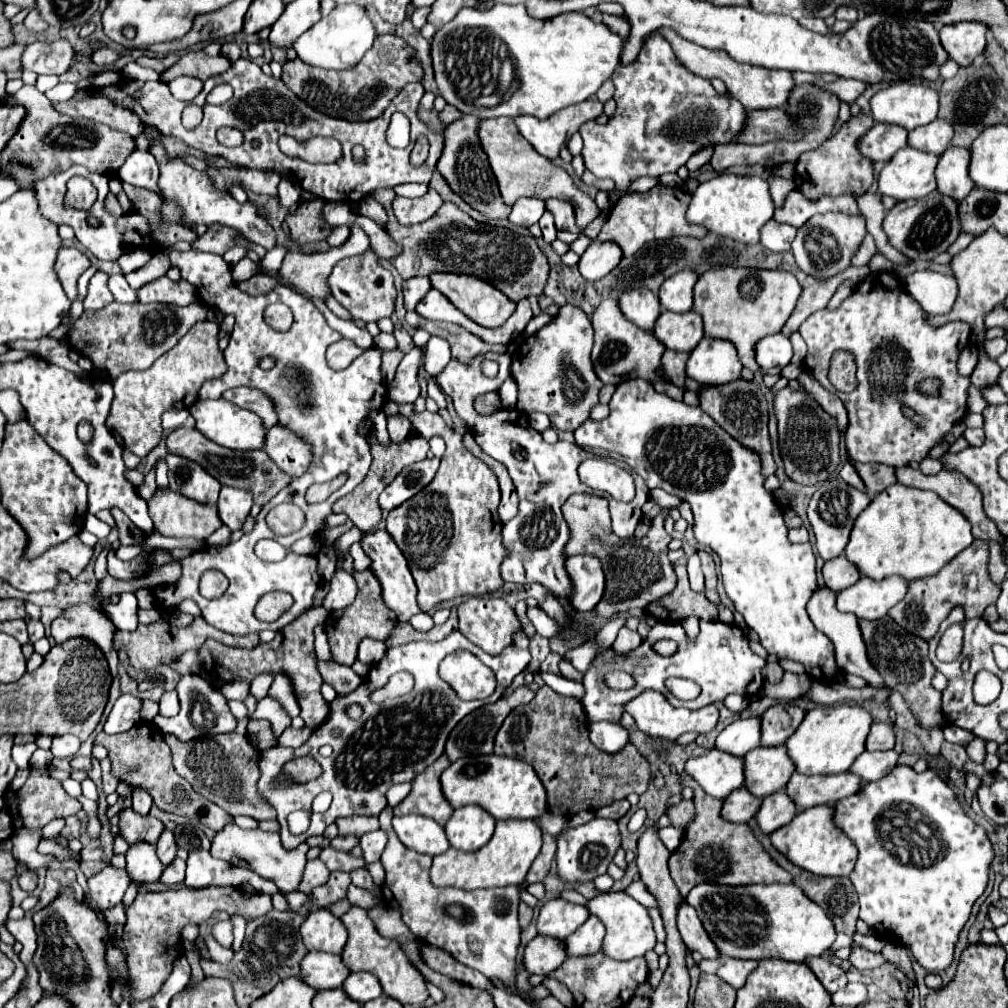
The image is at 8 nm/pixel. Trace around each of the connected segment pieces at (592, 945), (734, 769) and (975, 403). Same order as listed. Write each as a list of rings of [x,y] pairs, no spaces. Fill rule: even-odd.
[[[589,916],[589,920],[579,930],[575,930],[571,936],[565,938],[567,954],[569,956],[587,956],[587,954],[599,952],[601,944],[603,944],[603,936],[605,936],[603,922],[597,916]]]
[[[717,748],[699,758],[687,760],[685,770],[707,794],[715,798],[725,798],[729,792],[741,788],[745,780],[743,758],[731,756],[729,752],[719,752]]]
[[[971,385],[968,390],[967,409],[970,412],[982,413],[988,403],[982,397],[981,391]]]

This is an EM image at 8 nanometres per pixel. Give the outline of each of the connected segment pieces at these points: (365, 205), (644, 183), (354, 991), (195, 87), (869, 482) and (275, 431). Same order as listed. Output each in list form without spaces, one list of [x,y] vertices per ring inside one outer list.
[[[365,196],[365,198],[361,200],[361,212],[365,212],[367,218],[375,220],[381,228],[385,228],[385,224],[387,224],[387,212],[385,212],[385,208],[383,208],[379,202],[375,202],[371,196]]]
[[[639,178],[635,184],[629,186],[629,192],[647,192],[659,184],[659,178]]]
[[[353,972],[345,984],[343,984],[343,990],[357,1002],[365,1004],[373,998],[377,998],[379,994],[383,994],[383,988],[379,984],[379,978],[373,976],[371,972]]]
[[[179,76],[175,80],[169,82],[169,88],[171,88],[171,94],[177,98],[177,100],[183,100],[183,102],[191,102],[203,88],[203,82],[197,80],[197,78],[187,78],[187,76]]]
[[[855,462],[853,466],[857,468],[857,472],[863,478],[865,486],[867,486],[867,492],[871,496],[883,492],[887,486],[891,486],[891,484],[897,482],[893,466],[885,466],[885,464],[861,464],[861,462]]]
[[[281,424],[273,426],[267,432],[265,452],[273,458],[273,462],[283,472],[287,472],[293,478],[307,472],[313,460],[311,444],[307,444],[307,440],[303,440],[301,436],[295,436],[295,432],[291,432],[289,428],[283,428]]]

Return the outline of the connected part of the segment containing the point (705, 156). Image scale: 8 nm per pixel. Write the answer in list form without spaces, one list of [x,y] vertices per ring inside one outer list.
[[[711,146],[699,150],[697,154],[693,154],[693,156],[689,158],[689,162],[687,162],[689,172],[695,172],[695,170],[699,170],[701,166],[705,166],[705,164],[711,160],[711,154],[713,154],[713,148],[711,148]]]

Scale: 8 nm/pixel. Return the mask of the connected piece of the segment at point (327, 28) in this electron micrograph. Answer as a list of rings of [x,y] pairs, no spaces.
[[[347,4],[347,6],[335,6],[331,14],[327,14],[317,24],[313,24],[305,34],[301,34],[295,40],[293,48],[297,56],[311,66],[319,66],[325,70],[347,70],[353,68],[363,58],[363,54],[373,46],[375,38],[377,38],[375,26],[367,16],[365,8]]]

